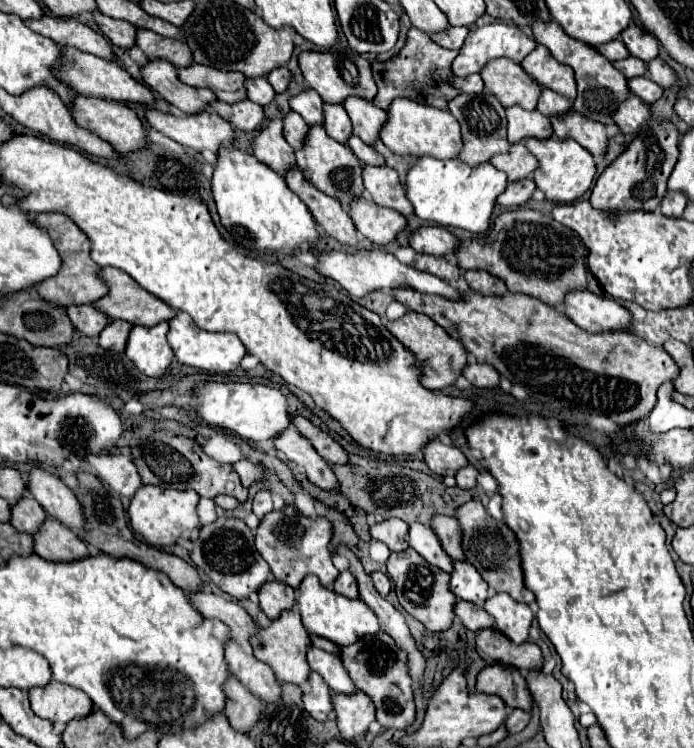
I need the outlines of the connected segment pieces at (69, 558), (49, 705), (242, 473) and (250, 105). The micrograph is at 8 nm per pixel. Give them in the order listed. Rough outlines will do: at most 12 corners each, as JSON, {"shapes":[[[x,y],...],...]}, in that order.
{"shapes":[[[48,518],[34,538],[34,552],[50,562],[88,556],[88,544]],[[56,680],[28,692],[34,714],[68,724],[94,710],[84,692]],[[246,460],[234,462],[244,488],[264,478],[260,464]],[[252,100],[210,104],[234,128],[254,132],[266,118]]]}

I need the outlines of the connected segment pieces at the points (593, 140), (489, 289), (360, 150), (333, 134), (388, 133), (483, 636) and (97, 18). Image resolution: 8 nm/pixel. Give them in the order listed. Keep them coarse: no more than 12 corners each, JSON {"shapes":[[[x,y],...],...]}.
{"shapes":[[[576,112],[550,118],[556,138],[572,138],[596,158],[608,150],[606,128]],[[482,270],[464,274],[468,288],[480,294],[504,294],[506,286]],[[358,136],[348,146],[362,164],[384,166],[384,158]],[[324,104],[324,128],[346,144],[350,118],[340,104]],[[396,98],[380,138],[398,156],[456,158],[450,112]],[[502,632],[476,634],[476,652],[486,664],[520,670],[542,666],[534,642],[514,644]],[[104,14],[94,22],[104,36],[120,48],[136,44],[136,28],[130,22]]]}

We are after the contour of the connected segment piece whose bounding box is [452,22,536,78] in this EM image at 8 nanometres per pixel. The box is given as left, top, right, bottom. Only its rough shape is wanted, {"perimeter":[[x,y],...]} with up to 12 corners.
{"perimeter":[[514,24],[472,26],[452,70],[466,78],[496,58],[522,62],[536,40]]}

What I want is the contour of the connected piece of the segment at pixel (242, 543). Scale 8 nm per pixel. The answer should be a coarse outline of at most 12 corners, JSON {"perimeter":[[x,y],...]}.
{"perimeter":[[220,516],[194,538],[194,564],[248,598],[268,580],[244,520]]}

